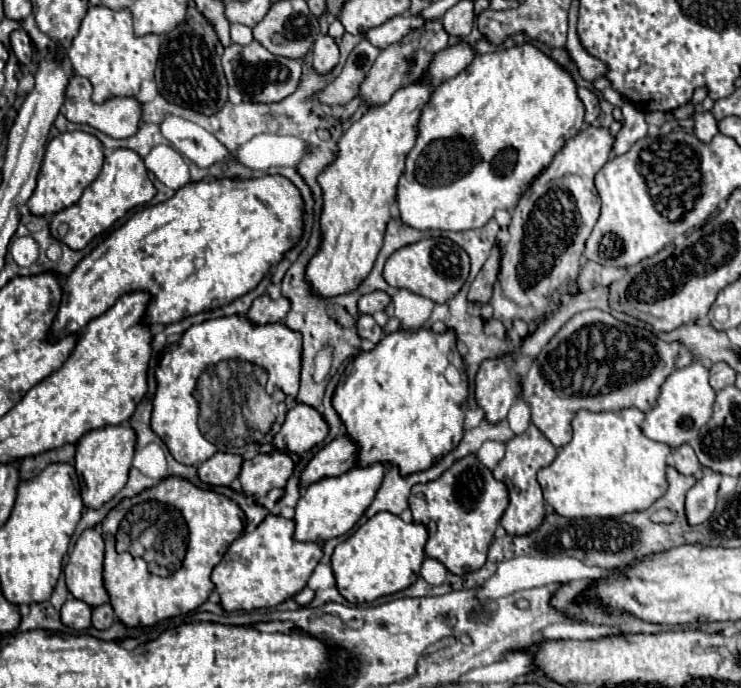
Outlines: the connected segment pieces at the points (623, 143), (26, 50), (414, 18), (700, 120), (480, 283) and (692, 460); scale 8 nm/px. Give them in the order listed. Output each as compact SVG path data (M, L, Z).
M625 103L621 107L623 111L623 117L625 117L625 123L621 127L621 131L617 133L615 137L615 143L613 143L613 155L621 155L621 153L627 153L631 149L631 145L635 145L641 137L647 135L647 123L645 123L645 117L643 113L631 105L631 103Z
M13 31L11 33L11 47L19 59L19 63L31 63L33 57L33 45L25 31Z
M397 15L391 17L389 21L385 21L383 25L369 29L369 33L365 33L365 37L369 37L369 41L379 47L385 49L391 43L401 41L405 35L409 35L413 29L419 29L421 25L425 25L425 19L421 15Z
M699 113L699 115L695 115L695 135L703 143L709 143L717 133L719 133L717 121L713 119L711 113Z
M495 245L491 249L491 255L485 261L483 269L479 271L479 275L471 283L471 289L469 289L469 295L467 295L469 303L479 303L479 305L487 305L489 303L491 293L493 293L493 283L495 283L497 273L499 273L499 259L501 259L501 251Z
M681 445L673 449L671 457L673 457L673 467L683 475L695 475L701 469L701 463L697 461L695 451L689 445Z

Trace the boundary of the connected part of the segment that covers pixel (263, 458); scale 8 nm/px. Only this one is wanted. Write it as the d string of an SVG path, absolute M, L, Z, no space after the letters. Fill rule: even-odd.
M273 451L243 461L239 481L245 493L263 497L275 487L285 487L291 475L293 475L291 457L287 453Z

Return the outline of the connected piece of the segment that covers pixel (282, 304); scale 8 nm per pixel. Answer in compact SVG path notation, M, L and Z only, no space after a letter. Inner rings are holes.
M261 295L253 301L251 309L247 311L247 319L253 325L267 325L267 323L281 323L285 321L285 315L289 311L289 301L285 297L269 299L267 295Z

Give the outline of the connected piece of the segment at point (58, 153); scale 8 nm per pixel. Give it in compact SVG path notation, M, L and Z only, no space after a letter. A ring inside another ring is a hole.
M67 131L53 137L47 145L45 159L37 177L37 187L27 201L27 209L33 215L53 215L69 205L75 205L83 189L93 183L103 165L103 145L101 141L85 131Z

